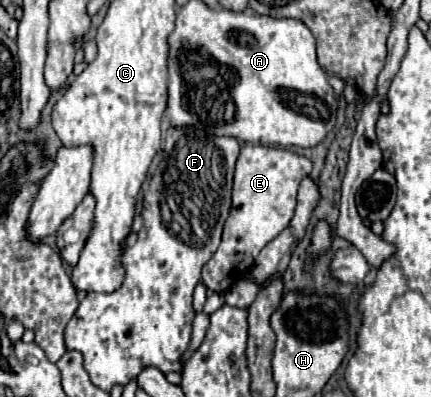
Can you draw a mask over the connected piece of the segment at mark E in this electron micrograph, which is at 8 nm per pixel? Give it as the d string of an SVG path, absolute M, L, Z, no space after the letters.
M245 144L241 148L233 180L233 208L223 228L223 240L213 258L203 266L203 284L207 290L219 294L229 290L249 272L259 252L289 226L295 214L299 182L311 168L313 162L307 156L287 148L261 144Z

